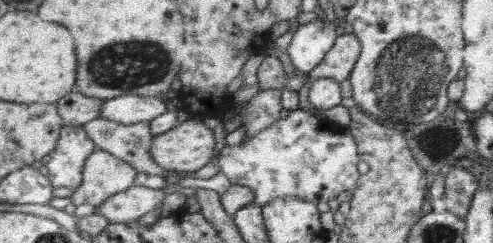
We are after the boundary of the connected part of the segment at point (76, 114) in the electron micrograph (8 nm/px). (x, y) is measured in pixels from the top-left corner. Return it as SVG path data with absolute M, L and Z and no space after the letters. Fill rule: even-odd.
M70 92L62 96L58 105L58 115L62 117L61 126L78 126L100 117L103 98L84 96L78 92Z

